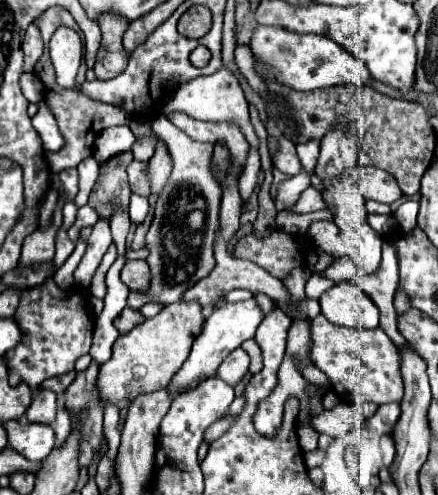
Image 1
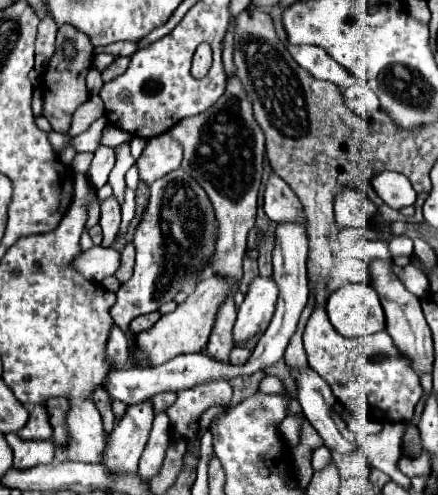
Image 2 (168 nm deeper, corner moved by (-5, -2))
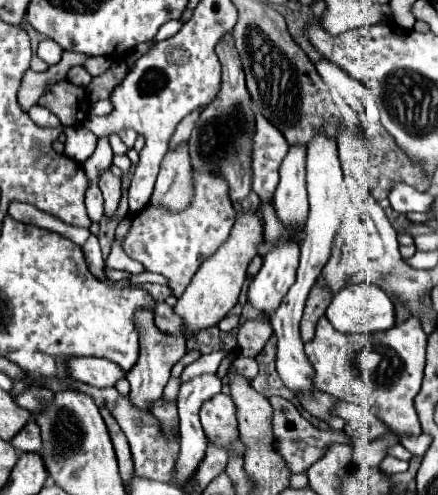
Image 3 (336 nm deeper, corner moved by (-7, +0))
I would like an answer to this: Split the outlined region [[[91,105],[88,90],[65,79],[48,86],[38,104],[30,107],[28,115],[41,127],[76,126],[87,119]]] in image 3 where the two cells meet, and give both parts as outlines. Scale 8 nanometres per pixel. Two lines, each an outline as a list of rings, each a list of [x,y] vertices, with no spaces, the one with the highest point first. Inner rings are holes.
[[[65,79],[48,86],[38,104],[57,116],[62,126],[81,125],[90,114],[88,90]]]
[[[39,104],[32,105],[28,111],[28,115],[35,124],[41,127],[62,128],[59,118]]]

